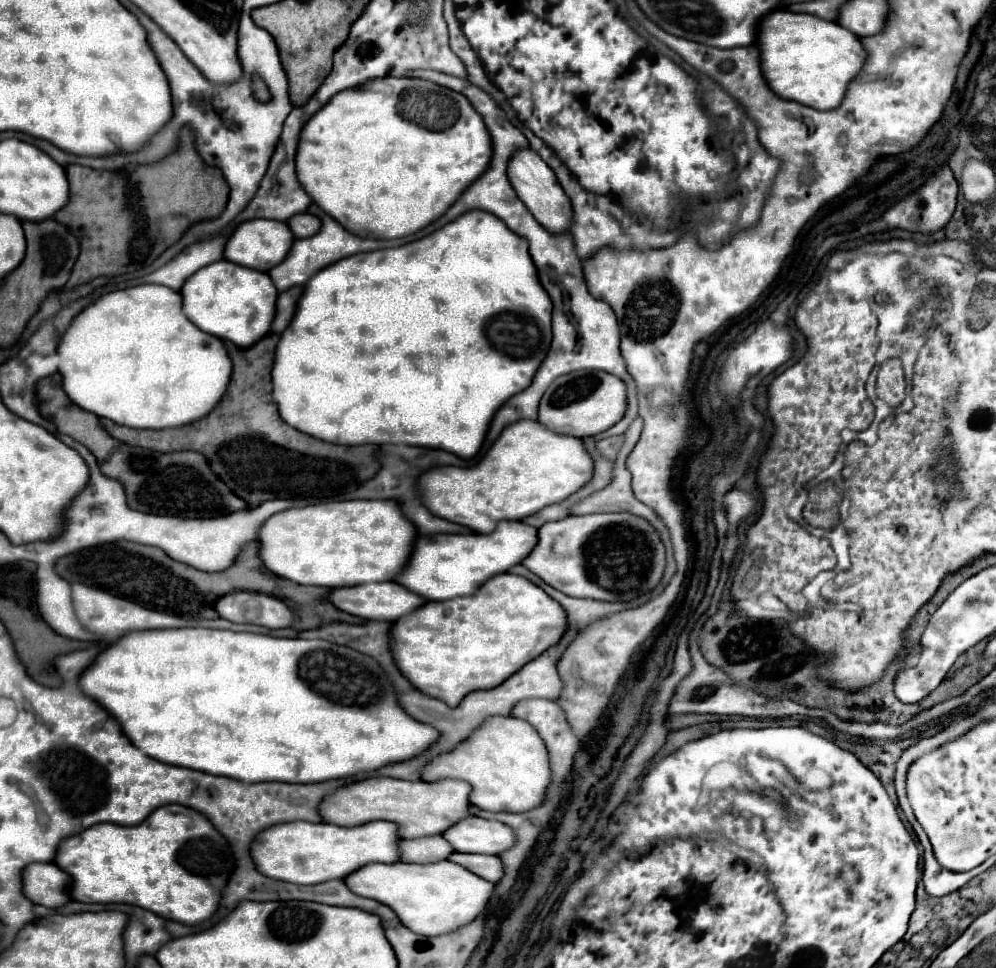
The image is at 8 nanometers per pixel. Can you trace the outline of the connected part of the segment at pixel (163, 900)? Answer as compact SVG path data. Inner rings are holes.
M163 805L145 819L147 821L141 821L135 827L97 823L59 843L53 863L71 877L71 897L83 903L137 905L147 911L153 911L163 919L179 921L185 925L195 925L209 919L219 905L219 889L227 883L235 867L227 839L217 833L217 829L201 813L183 805Z

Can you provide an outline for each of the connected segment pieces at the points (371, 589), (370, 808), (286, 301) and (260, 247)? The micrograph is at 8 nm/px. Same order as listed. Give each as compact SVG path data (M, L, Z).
M385 581L385 583L375 583L375 585L357 585L357 587L353 585L351 589L331 589L329 591L329 601L337 609L341 609L345 613L351 613L355 617L377 619L377 621L387 621L387 623L393 623L393 621L405 617L407 613L415 611L423 603L427 603L417 593L411 593L409 589L403 589L403 585L395 585L395 581Z
M371 777L363 781L353 781L339 787L335 793L327 795L317 811L321 813L323 821L353 827L363 825L367 821L391 821L399 827L399 837L403 839L417 839L425 835L441 835L445 829L461 821L469 815L467 793L471 785L459 779L441 779L435 783L425 781L403 781L391 777Z
M295 287L295 289L287 289L287 291L279 293L277 313L275 313L275 319L273 319L273 325L271 325L273 333L279 335L279 333L283 333L283 329L287 329L287 325L293 319L295 305L297 305L297 299L301 297L301 293L303 293L303 287Z
M251 219L241 223L233 235L229 237L227 245L225 245L225 259L233 261L237 265L243 267L251 267L257 271L269 271L275 265L279 265L279 261L283 261L283 257L287 255L287 249L291 247L291 231L287 229L285 223L279 221L267 221L267 219Z

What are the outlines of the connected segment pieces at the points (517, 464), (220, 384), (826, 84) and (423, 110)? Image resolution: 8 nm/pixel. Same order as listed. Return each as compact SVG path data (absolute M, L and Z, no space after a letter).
M523 419L507 425L477 465L435 467L425 471L417 485L421 503L433 515L487 533L495 521L521 521L547 505L567 499L587 483L587 477L591 477L591 459L581 439L551 433L539 421Z
M137 285L137 287L127 287L121 291L111 291L101 295L95 303L87 305L77 317L71 319L69 327L65 329L63 337L59 339L57 345L57 369L63 377L63 391L67 393L67 397L77 403L81 409L91 411L99 417L107 417L119 425L127 425L127 427L135 427L135 429L165 429L165 427L179 427L185 423L191 423L195 419L205 417L223 397L229 379L231 379L231 359L227 355L227 349L223 347L221 339L203 333L201 329L197 329L181 311L181 295L175 293L173 289L167 289L165 285Z
M775 9L759 21L757 41L761 53L761 73L777 97L803 103L813 109L835 109L851 77L865 61L865 49L855 33L849 33L835 21L825 21L807 13Z
M381 77L369 79L359 87L339 91L325 107L319 109L319 113L311 117L311 121L307 121L307 125L303 125L295 155L295 171L297 181L303 183L303 189L307 189L313 203L319 209L325 209L325 213L339 221L349 233L371 239L399 239L427 227L431 221L441 217L455 201L455 197L459 197L459 193L463 193L463 189L467 189L467 185L471 185L471 181L475 181L475 177L479 177L483 169L487 169L487 161L491 161L491 141L487 141L487 129L483 129L483 119L475 113L467 97L417 77Z

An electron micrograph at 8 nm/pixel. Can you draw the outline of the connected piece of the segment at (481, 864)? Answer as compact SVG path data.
M455 851L447 857L447 861L461 865L491 883L499 881L499 877L503 875L503 863L499 861L499 857L493 857L493 855L469 855L469 853Z

